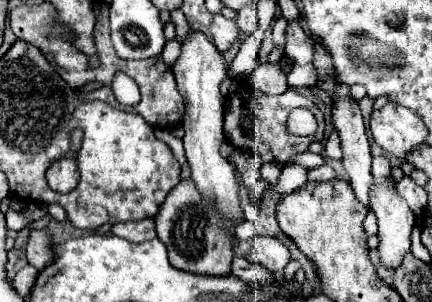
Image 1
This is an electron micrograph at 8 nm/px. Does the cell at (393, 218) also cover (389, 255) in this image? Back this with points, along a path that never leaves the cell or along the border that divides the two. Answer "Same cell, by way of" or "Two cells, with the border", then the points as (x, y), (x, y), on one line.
Same cell, by way of (391, 237)

